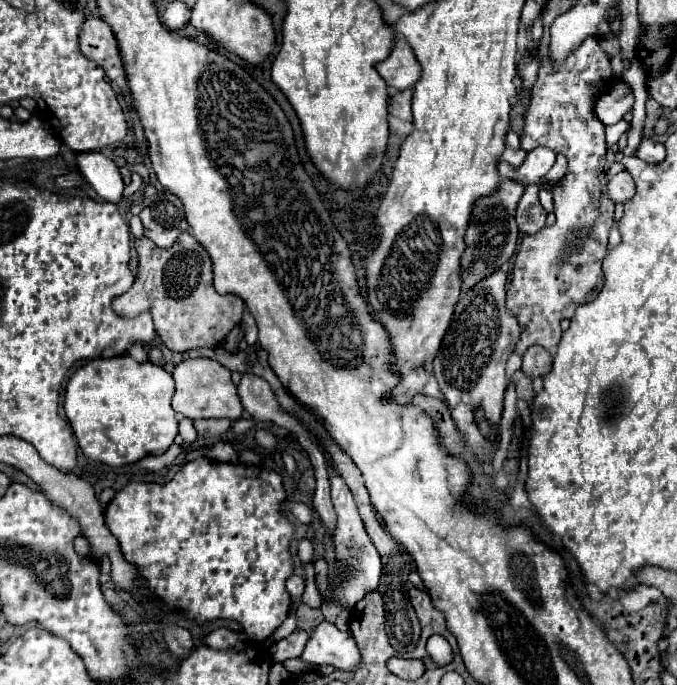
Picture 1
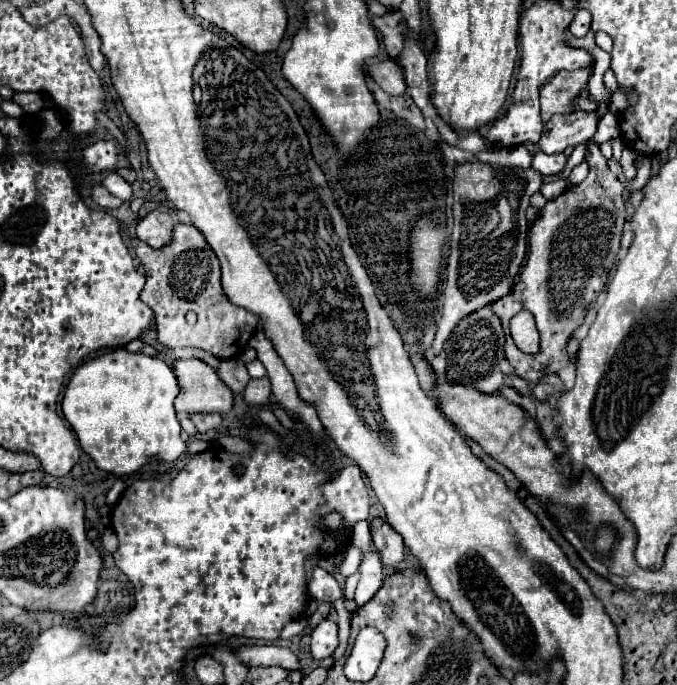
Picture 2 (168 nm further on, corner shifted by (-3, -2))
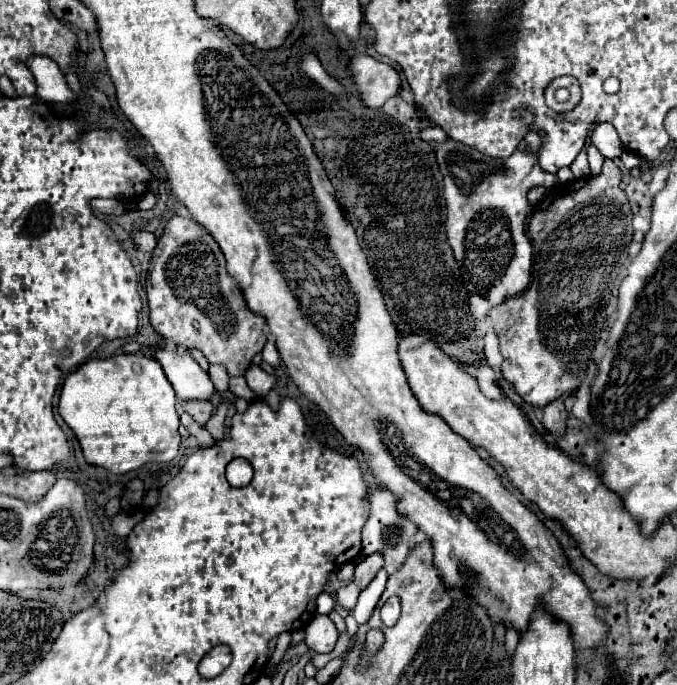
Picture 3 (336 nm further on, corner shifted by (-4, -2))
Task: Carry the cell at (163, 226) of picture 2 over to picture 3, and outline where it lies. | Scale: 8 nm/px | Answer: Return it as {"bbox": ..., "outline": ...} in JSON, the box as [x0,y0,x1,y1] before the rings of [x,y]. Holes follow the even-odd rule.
{"bbox":[133,231,157,251],"outline":[[[141,231],[141,233],[137,233],[137,235],[133,237],[133,243],[135,243],[135,247],[137,247],[139,251],[153,251],[155,245],[157,245],[157,239],[155,239],[155,235],[149,233],[149,231]]]}

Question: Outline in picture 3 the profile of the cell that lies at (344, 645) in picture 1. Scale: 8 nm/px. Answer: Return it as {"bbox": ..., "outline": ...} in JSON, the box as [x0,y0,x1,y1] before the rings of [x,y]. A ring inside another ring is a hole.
{"bbox":[305,615,337,653],"outline":[[[315,615],[305,627],[305,645],[317,653],[331,653],[337,643],[337,627],[327,615]]]}

